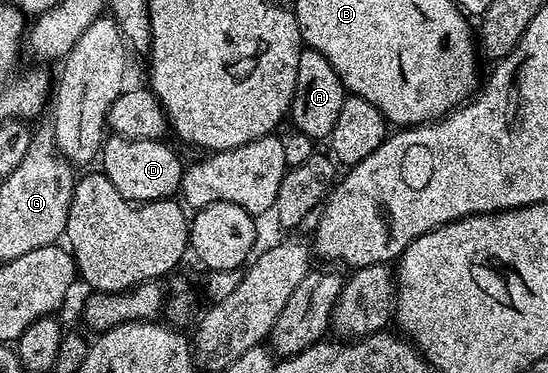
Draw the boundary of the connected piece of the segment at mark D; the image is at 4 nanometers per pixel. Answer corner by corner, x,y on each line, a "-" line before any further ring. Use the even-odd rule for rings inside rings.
109,134
102,144
102,173
131,203
153,203
159,199
171,199
179,192
185,164
159,139
134,141
121,135

